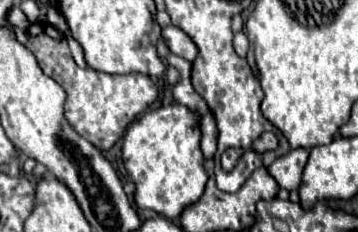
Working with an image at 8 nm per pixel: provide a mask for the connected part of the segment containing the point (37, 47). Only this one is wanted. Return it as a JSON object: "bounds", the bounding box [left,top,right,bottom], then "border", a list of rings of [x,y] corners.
{"bounds":[25,23,157,151],"border":[[[33,23],[27,29],[27,35],[29,35],[29,41],[25,47],[35,55],[43,73],[53,77],[67,93],[65,119],[81,137],[85,137],[91,145],[95,145],[101,151],[111,149],[123,137],[127,125],[133,119],[137,119],[139,113],[143,113],[157,99],[155,83],[143,73],[107,75],[95,69],[77,67],[71,57],[65,35],[49,23],[45,25]]]}

